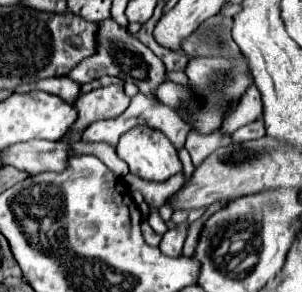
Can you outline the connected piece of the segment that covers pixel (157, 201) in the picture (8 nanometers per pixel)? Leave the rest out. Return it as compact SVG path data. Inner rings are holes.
M127 174L123 180L131 190L143 190L143 198L149 204L149 210L161 208L165 204L165 198L173 196L183 186L183 174L169 178L169 182L141 182L141 178L133 178L133 174Z

